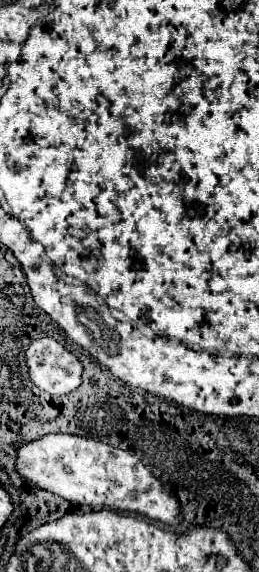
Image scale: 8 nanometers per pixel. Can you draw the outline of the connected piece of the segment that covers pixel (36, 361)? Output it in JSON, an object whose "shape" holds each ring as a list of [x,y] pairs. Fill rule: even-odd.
{"shape":[[[52,337],[34,339],[26,351],[30,379],[50,395],[66,395],[82,383],[82,363]]]}

